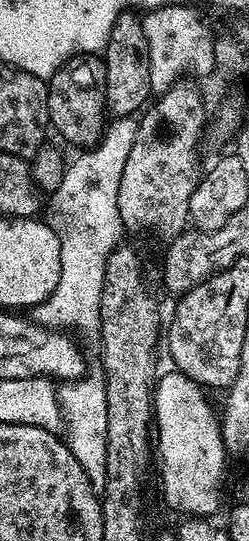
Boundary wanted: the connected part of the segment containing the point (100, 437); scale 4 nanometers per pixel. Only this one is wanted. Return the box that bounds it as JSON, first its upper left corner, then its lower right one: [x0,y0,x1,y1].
[59,376,108,487]

